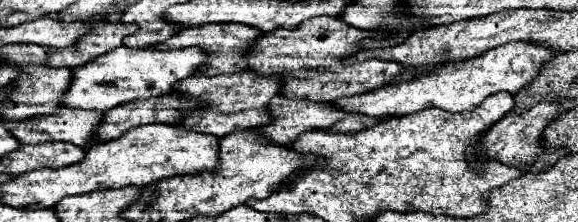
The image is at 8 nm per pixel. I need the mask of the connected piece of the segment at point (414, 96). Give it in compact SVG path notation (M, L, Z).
M511 42L469 60L443 64L443 68L439 68L437 72L407 82L397 82L367 94L335 100L335 104L343 110L361 112L367 116L405 116L431 106L449 112L463 112L479 106L489 94L497 94L503 90L517 94L519 90L523 90L523 86L529 86L539 76L539 70L543 70L543 62L549 62L551 58L555 58L555 52L547 50L547 46L539 48L539 42Z

